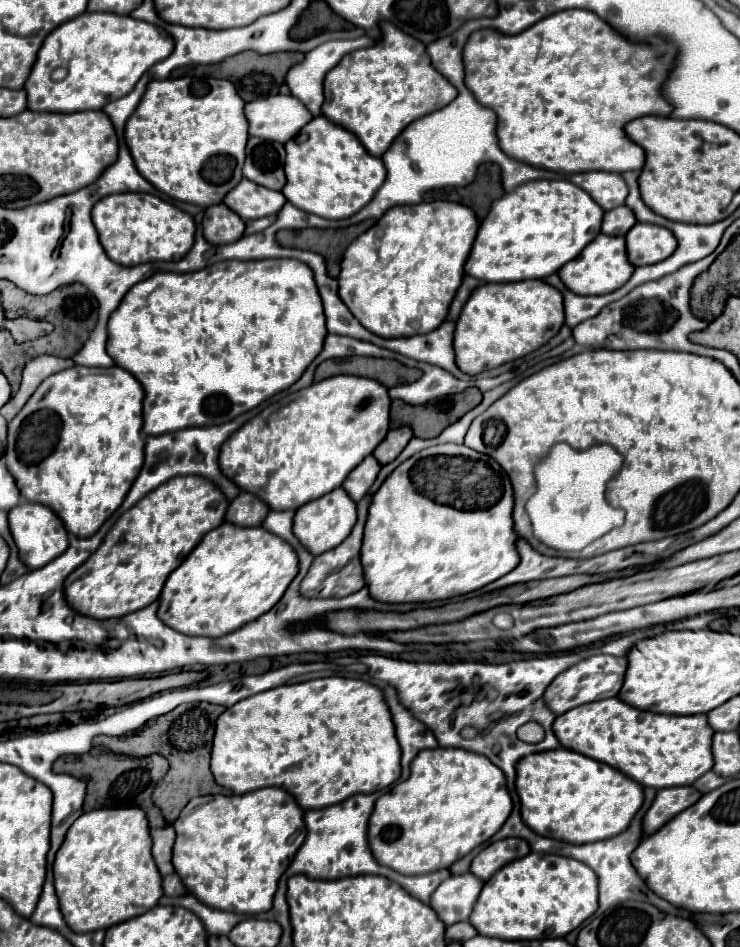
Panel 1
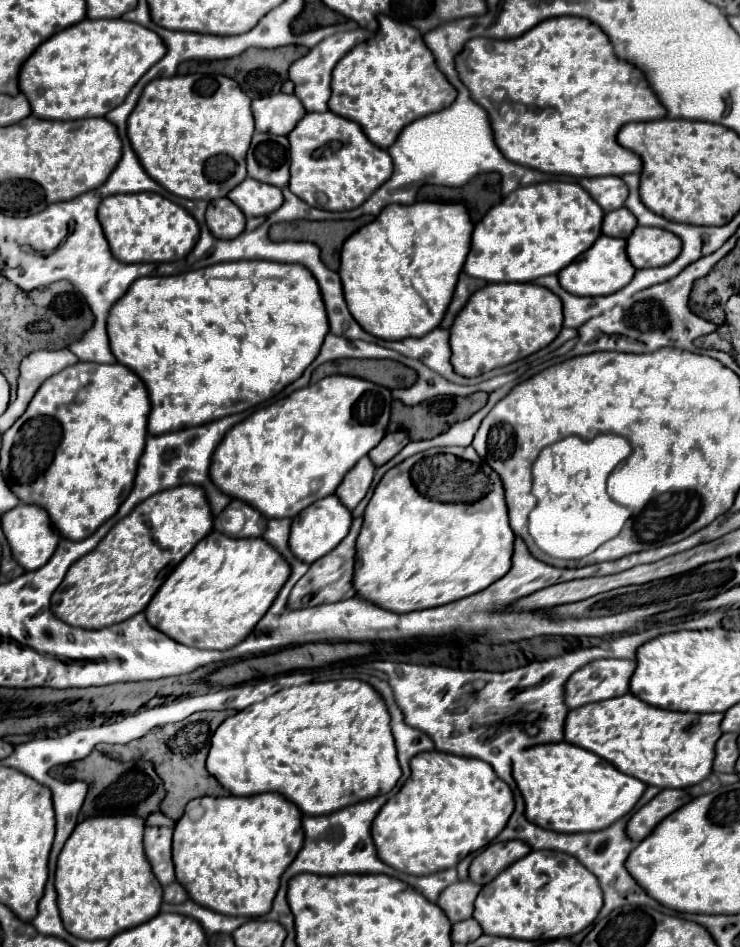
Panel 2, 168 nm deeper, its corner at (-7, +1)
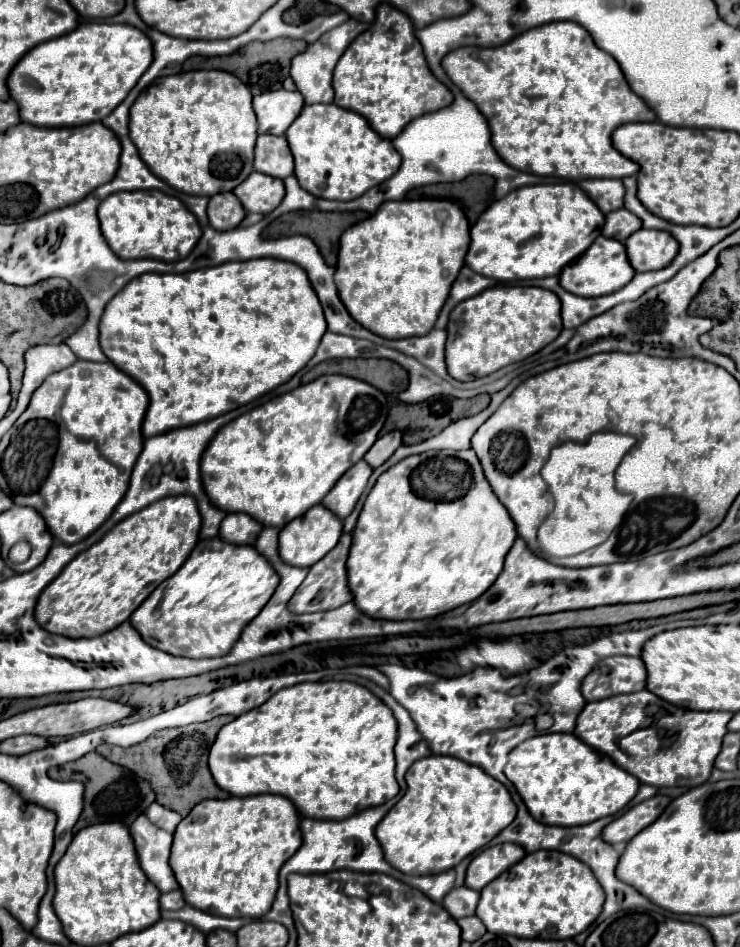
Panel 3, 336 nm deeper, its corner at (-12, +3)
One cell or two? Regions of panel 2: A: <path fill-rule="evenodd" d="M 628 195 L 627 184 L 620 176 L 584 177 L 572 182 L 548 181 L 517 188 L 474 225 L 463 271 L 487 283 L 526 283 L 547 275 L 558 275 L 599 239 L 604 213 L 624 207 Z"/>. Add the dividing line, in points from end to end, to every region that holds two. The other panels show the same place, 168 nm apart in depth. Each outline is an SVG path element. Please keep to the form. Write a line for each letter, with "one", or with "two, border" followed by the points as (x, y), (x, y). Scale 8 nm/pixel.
A: two, border (578, 181), (602, 209), (603, 213)

